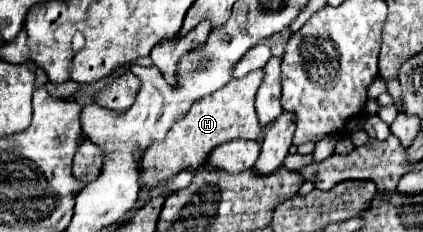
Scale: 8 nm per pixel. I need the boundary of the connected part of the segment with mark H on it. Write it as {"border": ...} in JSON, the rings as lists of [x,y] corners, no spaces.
{"border":[[[263,69],[251,71],[241,79],[231,79],[223,89],[195,101],[185,117],[169,129],[167,137],[143,153],[139,173],[141,187],[151,189],[155,183],[165,181],[179,171],[205,167],[211,149],[217,145],[233,139],[257,139],[261,135],[261,125],[255,117],[255,89],[259,89],[259,81],[263,81]]]}

